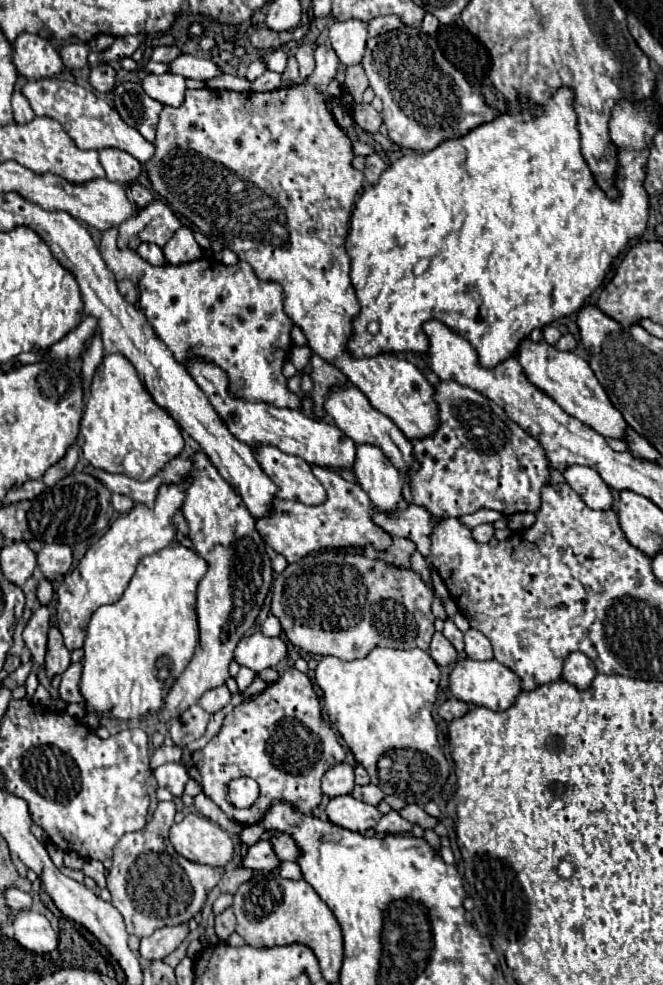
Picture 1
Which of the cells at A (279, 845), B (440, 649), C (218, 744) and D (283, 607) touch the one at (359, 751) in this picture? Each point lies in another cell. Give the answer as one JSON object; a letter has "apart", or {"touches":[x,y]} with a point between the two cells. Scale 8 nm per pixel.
{"A":"apart","B":{"touches":[433,659]},"C":{"touches":[337,733]},"D":{"touches":[374,648]}}

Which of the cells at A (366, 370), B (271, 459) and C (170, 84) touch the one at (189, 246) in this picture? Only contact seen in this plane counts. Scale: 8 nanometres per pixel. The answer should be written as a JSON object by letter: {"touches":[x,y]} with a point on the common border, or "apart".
{"A":{"touches":[189,225]},"B":"apart","C":"apart"}

